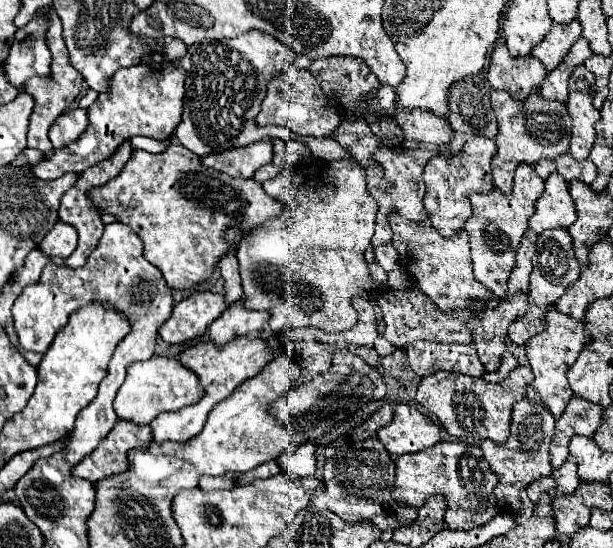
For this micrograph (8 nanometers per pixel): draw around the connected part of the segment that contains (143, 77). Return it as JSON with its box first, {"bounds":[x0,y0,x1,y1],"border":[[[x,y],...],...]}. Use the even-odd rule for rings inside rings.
{"bounds":[30,62,186,180],"border":[[[164,62],[164,70],[152,70],[148,64],[118,70],[110,80],[110,90],[102,92],[88,108],[88,130],[70,146],[54,150],[52,156],[46,156],[40,164],[30,166],[30,170],[40,180],[56,180],[66,172],[82,174],[86,168],[110,158],[116,148],[132,136],[170,140],[178,122],[182,122],[184,76],[186,72],[174,62]]]}

